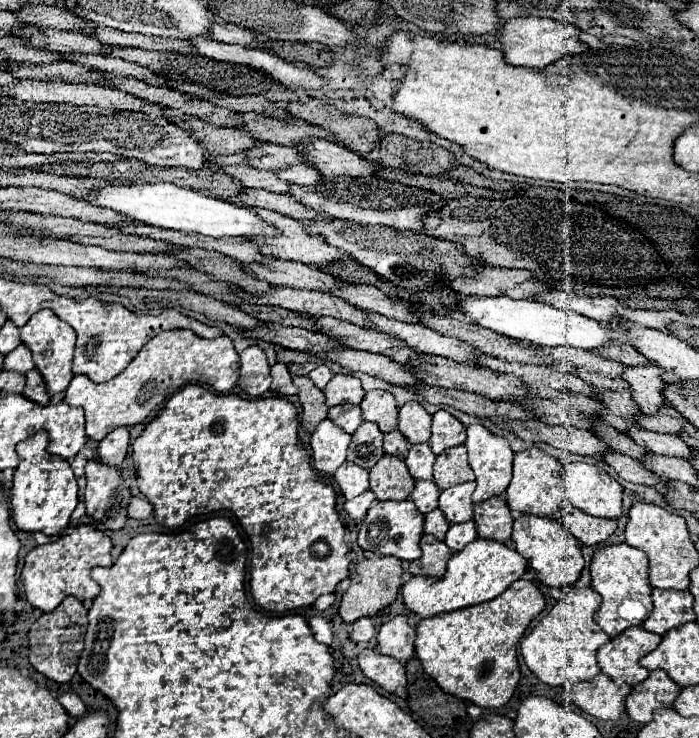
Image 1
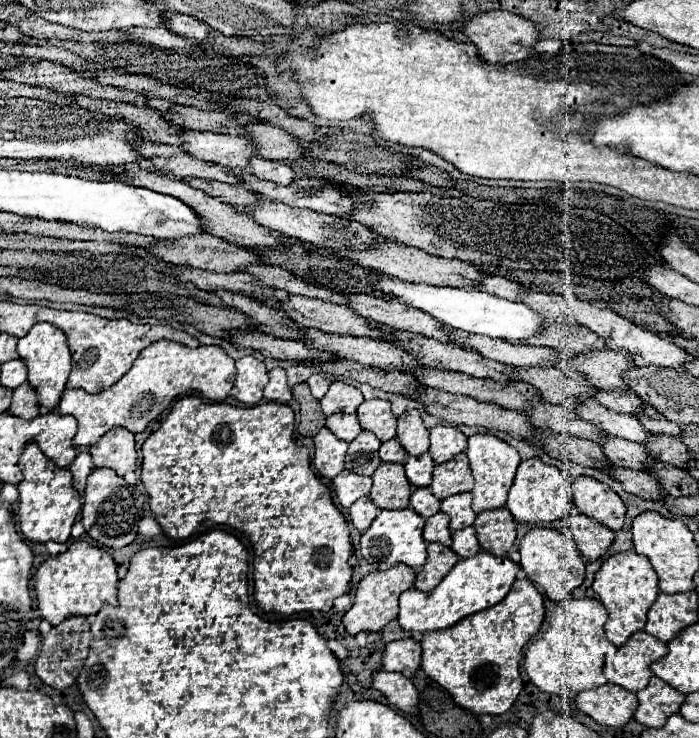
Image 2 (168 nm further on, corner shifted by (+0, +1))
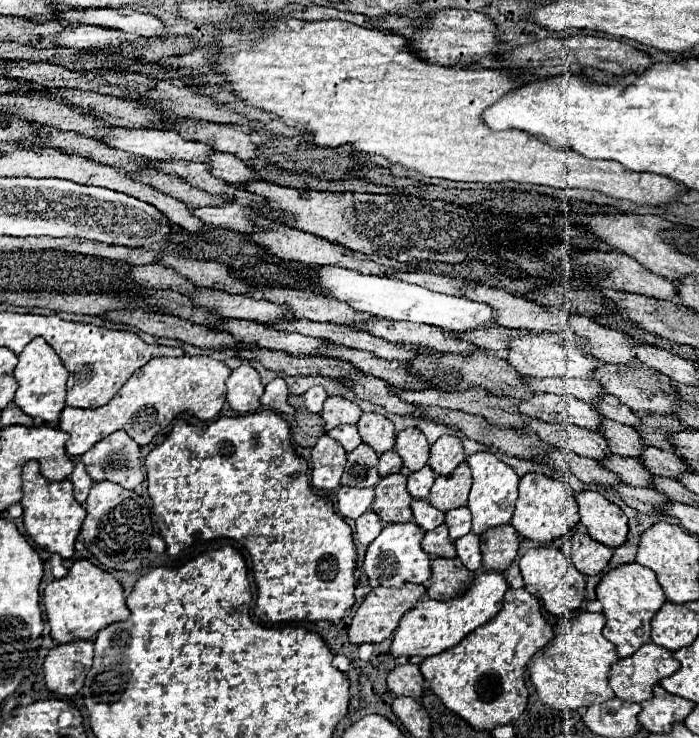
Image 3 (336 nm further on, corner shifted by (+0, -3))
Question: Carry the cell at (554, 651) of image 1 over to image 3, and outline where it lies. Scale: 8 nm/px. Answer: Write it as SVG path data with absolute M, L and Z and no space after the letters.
M581 612L561 628L561 636L557 638L557 642L549 644L533 658L529 678L537 690L539 700L545 706L571 712L615 698L615 692L609 686L609 672L611 666L619 662L619 656L615 646L601 634L603 626L603 614Z

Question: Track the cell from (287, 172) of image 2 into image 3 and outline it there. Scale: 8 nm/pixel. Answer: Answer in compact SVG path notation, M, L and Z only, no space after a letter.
M211 152L207 168L215 178L223 182L243 184L247 180L255 180L255 172L243 160L225 152Z

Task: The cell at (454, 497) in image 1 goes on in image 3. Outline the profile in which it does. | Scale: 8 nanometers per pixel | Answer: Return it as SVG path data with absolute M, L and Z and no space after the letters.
M455 508L451 512L445 512L445 524L449 528L449 538L455 542L457 538L471 532L471 512L469 508Z

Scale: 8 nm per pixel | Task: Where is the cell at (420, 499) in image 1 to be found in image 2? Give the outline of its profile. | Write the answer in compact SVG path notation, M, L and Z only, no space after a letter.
M415 488L411 494L411 508L421 514L423 518L429 518L431 514L435 514L439 510L439 500L429 492L431 488Z

